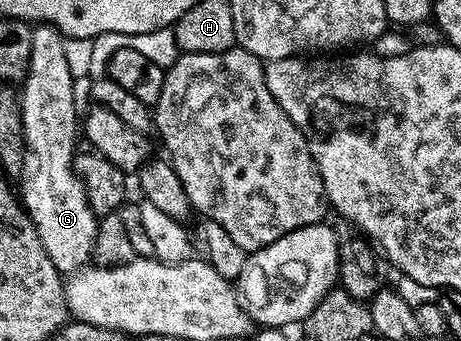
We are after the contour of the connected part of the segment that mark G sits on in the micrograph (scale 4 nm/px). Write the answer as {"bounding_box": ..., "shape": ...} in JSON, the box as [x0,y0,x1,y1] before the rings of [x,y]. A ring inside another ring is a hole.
{"bounding_box":[20,24,99,274],"shape":[[[51,24],[37,25],[31,31],[30,37],[32,58],[28,74],[20,84],[22,136],[26,139],[26,153],[20,173],[20,203],[36,226],[40,242],[44,242],[44,250],[48,258],[52,258],[56,270],[63,274],[73,274],[91,263],[99,224],[99,217],[94,215],[94,207],[90,204],[86,186],[74,172],[74,157],[80,148],[80,112],[78,116],[78,100],[74,97],[76,81],[72,70],[68,70],[68,61],[64,55],[67,37]]]}

